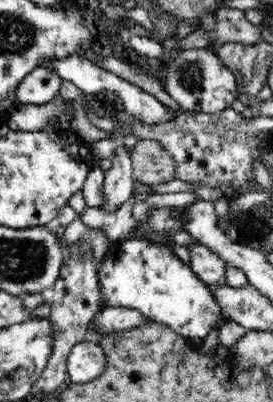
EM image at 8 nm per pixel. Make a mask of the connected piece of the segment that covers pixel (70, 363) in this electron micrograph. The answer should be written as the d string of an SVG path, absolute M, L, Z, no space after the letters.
M86 338L75 344L67 356L66 369L68 380L73 382L89 382L102 370L101 347L93 340Z

